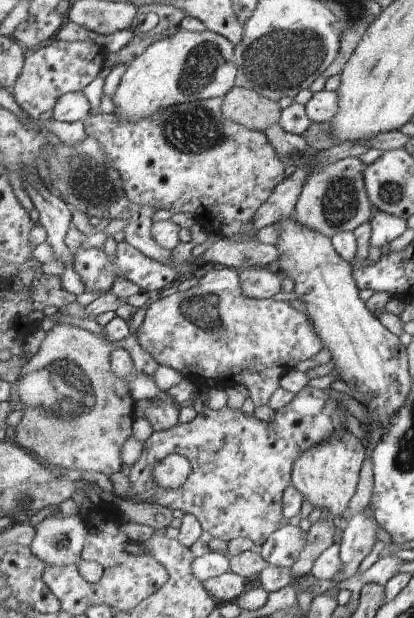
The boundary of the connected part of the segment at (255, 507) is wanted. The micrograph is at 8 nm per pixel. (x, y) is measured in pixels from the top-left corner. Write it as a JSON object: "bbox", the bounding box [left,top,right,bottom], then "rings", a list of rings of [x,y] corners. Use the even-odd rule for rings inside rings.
{"bbox":[126,388,350,547],"rings":[[[306,388],[304,391],[297,394],[294,399],[286,404],[283,408],[280,408],[275,412],[275,418],[271,421],[261,421],[258,417],[248,416],[244,414],[242,408],[234,409],[232,407],[224,407],[221,410],[212,409],[212,407],[207,406],[202,412],[200,412],[191,422],[178,424],[175,428],[164,430],[163,432],[155,432],[146,441],[145,450],[140,461],[134,466],[130,471],[130,478],[132,481],[132,489],[128,491],[129,496],[133,496],[126,505],[138,503],[149,502],[154,503],[155,501],[168,508],[181,509],[184,513],[194,514],[197,518],[200,518],[205,531],[208,531],[215,539],[222,538],[227,542],[232,541],[236,538],[250,538],[253,539],[260,547],[262,547],[270,538],[272,534],[275,534],[280,528],[282,528],[282,521],[285,517],[285,495],[287,493],[288,487],[293,483],[293,473],[298,463],[299,459],[303,457],[303,453],[311,450],[314,446],[319,446],[320,442],[327,442],[331,440],[334,436],[339,436],[340,434],[346,434],[346,426],[344,420],[346,415],[350,415],[344,405],[338,403],[338,399],[335,399],[323,389],[318,388]],[[170,454],[182,454],[190,458],[193,465],[192,475],[188,478],[188,481],[183,486],[179,487],[165,487],[156,483],[153,471],[155,469],[155,463],[158,461],[163,461],[164,458],[168,457]]]}

